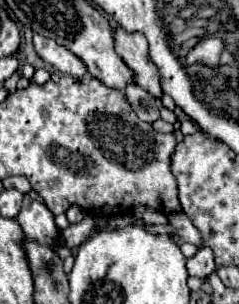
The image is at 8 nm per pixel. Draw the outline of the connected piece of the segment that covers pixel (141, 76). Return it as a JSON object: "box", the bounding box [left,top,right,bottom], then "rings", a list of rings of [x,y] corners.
{"box":[113,29,163,99],"rings":[[[117,29],[113,35],[115,35],[115,51],[133,71],[135,83],[145,91],[149,91],[155,99],[161,99],[163,95],[161,75],[149,57],[147,39],[141,33],[127,33],[123,29]]]}

